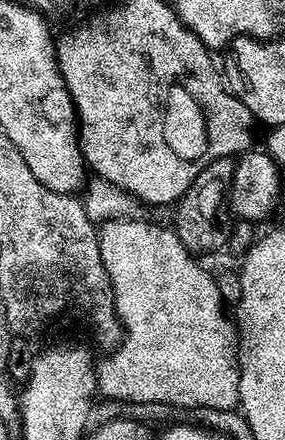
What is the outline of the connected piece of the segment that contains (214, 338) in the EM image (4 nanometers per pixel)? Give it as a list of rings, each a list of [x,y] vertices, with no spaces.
[[[142,218],[133,220],[107,220],[104,221],[99,233],[99,249],[106,273],[109,274],[110,286],[114,294],[115,312],[123,325],[124,337],[116,349],[108,356],[109,360],[96,367],[96,387],[100,395],[107,396],[121,402],[133,404],[169,404],[179,408],[188,408],[194,412],[197,409],[231,410],[234,411],[240,400],[240,370],[238,363],[239,338],[238,329],[230,315],[225,314],[225,301],[220,296],[216,277],[209,274],[196,260],[198,260],[170,227],[163,227],[151,222],[145,222]]]

